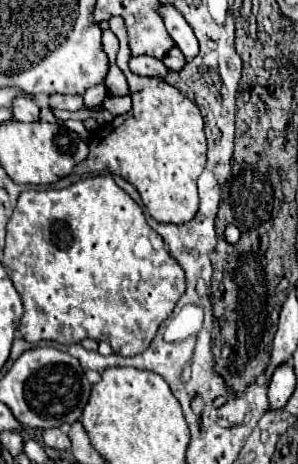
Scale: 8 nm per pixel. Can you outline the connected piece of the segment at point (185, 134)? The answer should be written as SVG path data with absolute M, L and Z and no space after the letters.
M122 18L110 20L110 30L120 40L116 64L128 78L132 92L132 110L124 116L116 116L112 122L114 136L92 136L90 154L84 162L74 168L74 174L90 172L112 172L128 180L140 194L146 210L156 222L162 224L184 224L190 222L198 212L196 180L206 164L206 138L204 120L198 106L188 100L174 86L160 78L144 78L132 74L128 68L130 46Z

